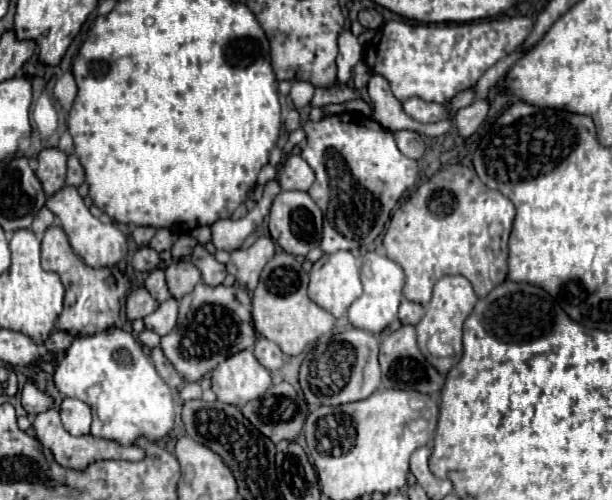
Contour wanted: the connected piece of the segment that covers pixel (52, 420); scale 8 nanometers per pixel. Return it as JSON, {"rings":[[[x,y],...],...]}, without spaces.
{"rings":[[[49,408],[41,414],[35,416],[35,432],[37,432],[37,440],[47,446],[55,460],[65,466],[65,468],[73,468],[73,470],[85,470],[89,464],[93,462],[99,462],[99,460],[129,460],[129,462],[137,462],[137,460],[143,460],[145,458],[145,450],[141,446],[119,446],[117,442],[111,442],[111,440],[101,440],[101,438],[93,438],[89,434],[85,436],[71,436],[67,434],[67,430],[63,428],[61,424],[61,418],[59,418],[59,412],[57,408]]]}

